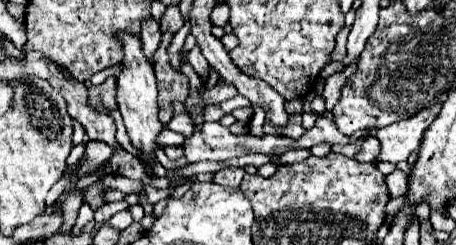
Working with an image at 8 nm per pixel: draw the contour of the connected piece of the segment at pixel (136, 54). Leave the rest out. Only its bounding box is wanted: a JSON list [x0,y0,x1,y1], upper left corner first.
[115,32,163,166]

